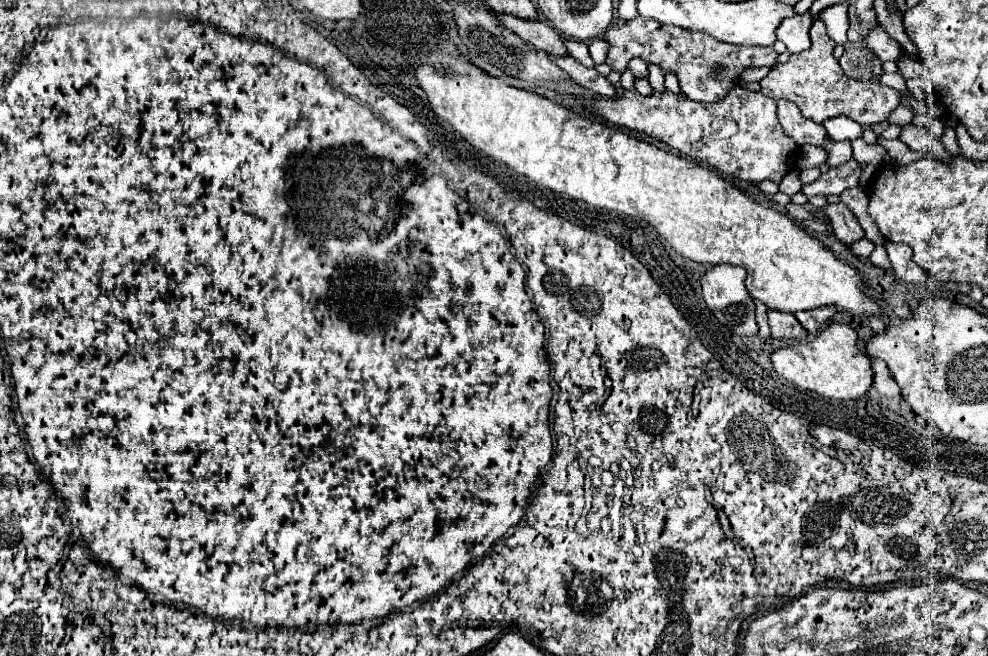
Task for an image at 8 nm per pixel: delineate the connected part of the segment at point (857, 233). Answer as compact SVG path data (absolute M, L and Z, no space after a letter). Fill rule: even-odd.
M843 202L827 204L823 208L823 212L831 218L833 232L837 236L837 240L841 240L843 244L851 246L853 242L857 242L857 240L861 240L865 236L863 228L859 226L859 220L855 218L855 214Z

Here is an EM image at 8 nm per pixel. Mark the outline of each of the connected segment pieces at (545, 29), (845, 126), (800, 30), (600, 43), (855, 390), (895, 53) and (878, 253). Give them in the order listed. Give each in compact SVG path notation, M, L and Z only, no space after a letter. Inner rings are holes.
M497 14L497 18L503 22L503 26L521 36L525 42L531 42L537 50L543 50L545 54L553 56L569 56L559 32L553 30L549 24L537 20L521 20L507 14Z
M837 116L837 118L825 120L823 126L827 128L827 136L831 140L855 140L861 136L861 124L853 122L847 116Z
M809 12L801 16L785 18L777 28L777 40L785 42L789 52L803 52L811 46L811 40L809 40L811 24L813 24L813 16Z
M597 38L589 44L589 52L591 52L591 58L595 60L595 64L603 64L605 62L605 56L607 56L607 42L603 38Z
M829 324L809 342L797 342L771 354L775 372L791 384L817 392L823 398L857 400L873 384L871 358L857 348L857 332L847 324Z
M879 26L865 36L865 42L869 44L869 48L873 48L873 52L875 52L881 60L899 62L901 56L903 56L903 50L901 50L899 42L895 42L895 40L893 40L883 28L879 28Z
M877 246L877 248L873 250L873 254L869 256L869 260L871 260L871 262L873 262L873 266L877 266L877 268L891 270L891 262L889 262L887 252L885 252L885 248L883 248L883 246Z

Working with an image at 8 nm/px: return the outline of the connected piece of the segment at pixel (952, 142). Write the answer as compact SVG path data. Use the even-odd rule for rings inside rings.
M946 127L940 141L943 143L945 149L952 155L958 156L961 154L956 134L953 128Z

